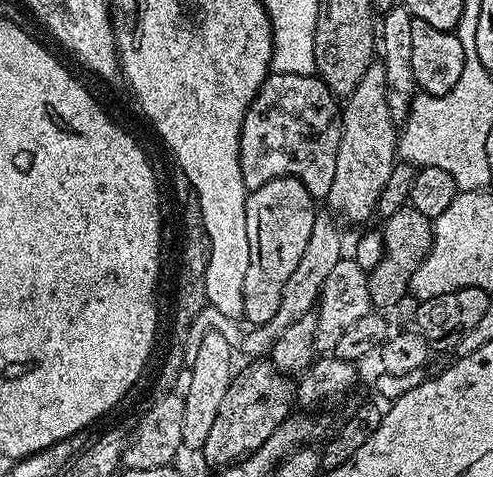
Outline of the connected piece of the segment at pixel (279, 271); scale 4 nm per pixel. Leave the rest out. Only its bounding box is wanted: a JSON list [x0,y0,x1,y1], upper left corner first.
[242,178,317,326]

